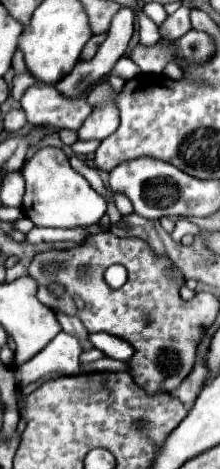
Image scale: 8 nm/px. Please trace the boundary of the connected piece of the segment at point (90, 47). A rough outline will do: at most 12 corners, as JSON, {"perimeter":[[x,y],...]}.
{"perimeter":[[92,35],[84,45],[80,59],[90,59],[100,43],[106,39],[104,35]]}

